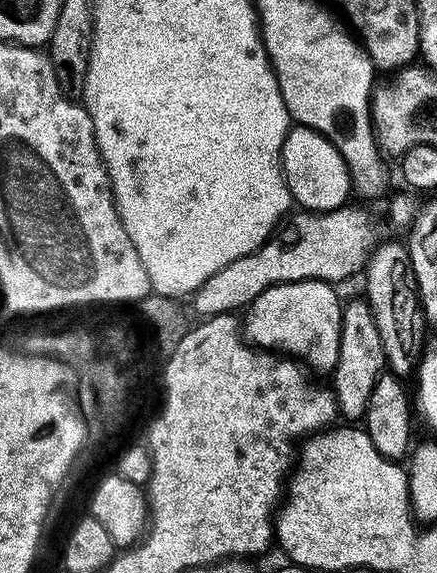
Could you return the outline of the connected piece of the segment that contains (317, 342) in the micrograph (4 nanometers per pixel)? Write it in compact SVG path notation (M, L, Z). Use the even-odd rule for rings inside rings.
M292 282L266 289L245 311L243 335L256 348L299 356L312 370L331 373L339 359L343 307L335 290L329 282Z

